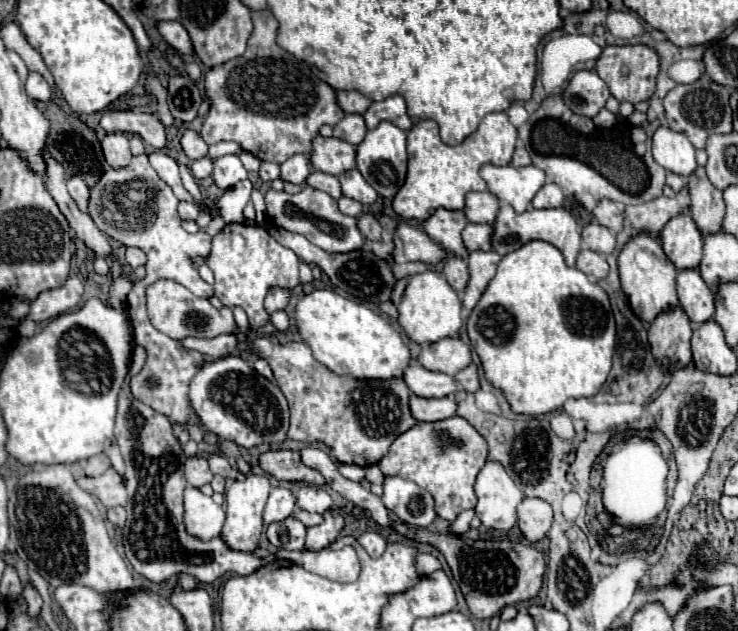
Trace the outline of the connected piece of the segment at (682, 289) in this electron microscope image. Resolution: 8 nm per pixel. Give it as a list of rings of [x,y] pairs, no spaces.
[[[696,268],[678,270],[678,300],[692,324],[702,324],[714,314],[714,294]]]

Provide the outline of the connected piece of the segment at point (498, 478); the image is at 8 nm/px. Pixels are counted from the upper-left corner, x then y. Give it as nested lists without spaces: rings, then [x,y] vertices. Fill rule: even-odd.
[[[486,460],[474,484],[478,504],[476,516],[488,528],[510,530],[516,524],[516,506],[524,498],[504,466],[494,460]]]

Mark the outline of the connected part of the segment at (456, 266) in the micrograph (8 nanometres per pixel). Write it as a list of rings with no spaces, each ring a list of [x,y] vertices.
[[[458,256],[448,258],[442,272],[444,272],[446,282],[448,282],[456,292],[462,292],[462,290],[466,288],[466,282],[468,282],[468,278],[470,278],[466,260],[462,260],[462,258],[458,258]]]

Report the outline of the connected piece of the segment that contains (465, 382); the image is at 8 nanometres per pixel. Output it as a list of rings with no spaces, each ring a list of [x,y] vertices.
[[[470,364],[466,366],[464,370],[460,370],[456,376],[454,376],[458,388],[466,390],[466,392],[476,392],[480,388],[478,384],[478,370],[476,370],[476,364]]]

